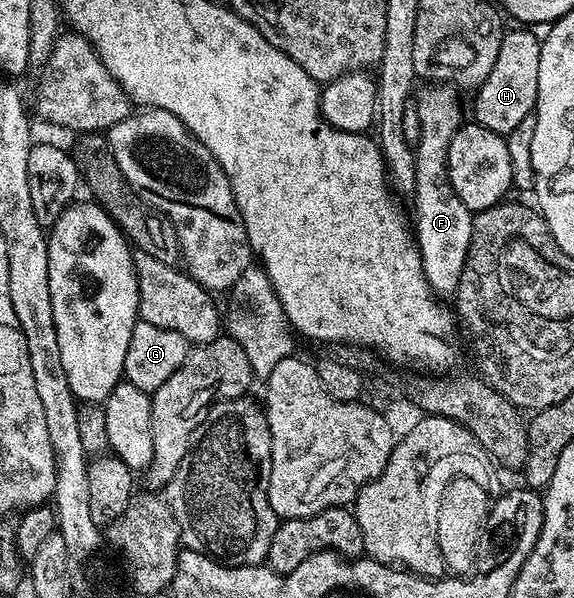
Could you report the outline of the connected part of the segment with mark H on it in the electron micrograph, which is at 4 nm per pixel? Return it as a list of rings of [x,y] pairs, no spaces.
[[[517,26],[506,31],[503,46],[499,46],[499,54],[495,57],[495,66],[491,66],[491,74],[476,89],[473,100],[472,119],[478,124],[487,126],[487,130],[495,130],[495,134],[509,136],[523,118],[534,115],[539,94],[539,54],[541,41],[525,26]]]

